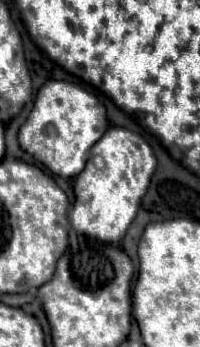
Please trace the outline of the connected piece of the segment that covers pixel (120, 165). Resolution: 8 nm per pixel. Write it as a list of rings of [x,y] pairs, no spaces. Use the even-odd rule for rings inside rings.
[[[109,127],[105,137],[93,145],[85,169],[75,179],[75,205],[69,213],[71,227],[77,233],[95,237],[105,243],[121,241],[137,215],[151,175],[155,173],[155,165],[157,159],[143,137],[125,127]],[[95,157],[103,159],[103,167],[95,165]]]

